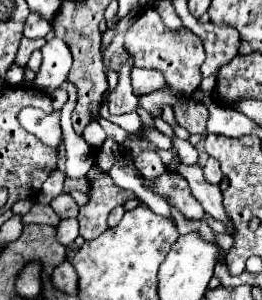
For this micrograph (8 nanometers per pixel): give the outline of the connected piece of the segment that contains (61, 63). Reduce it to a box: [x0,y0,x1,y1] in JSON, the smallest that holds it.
[34,37,72,93]

